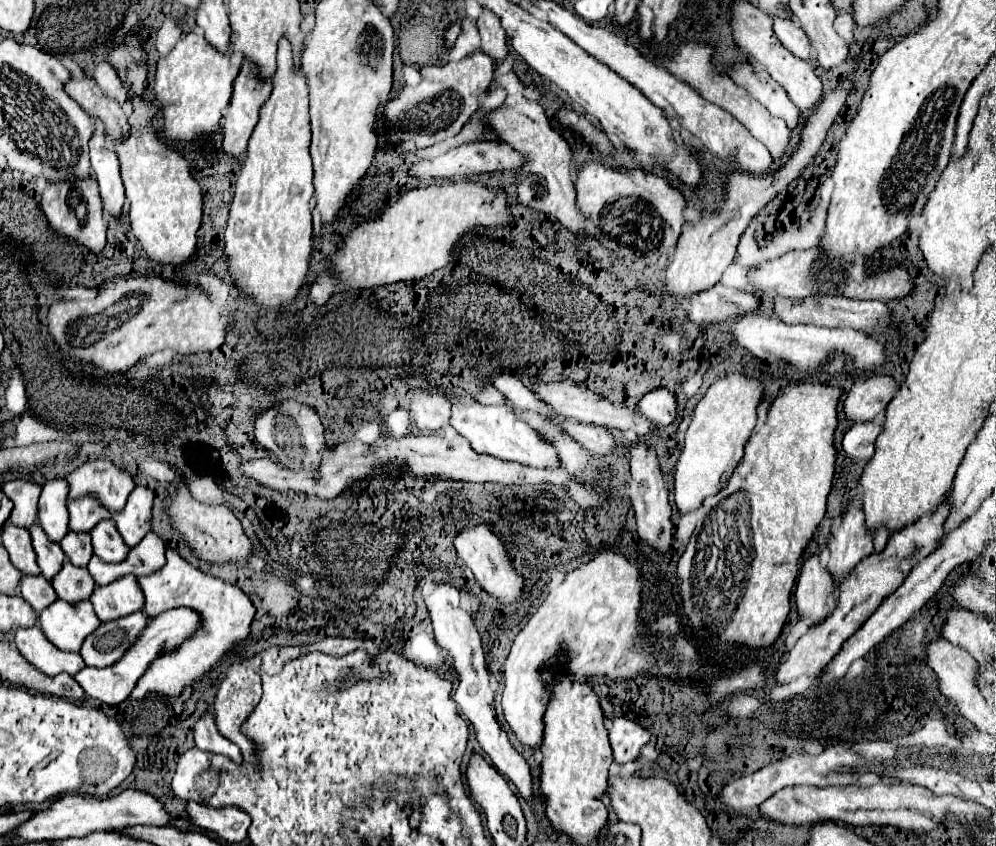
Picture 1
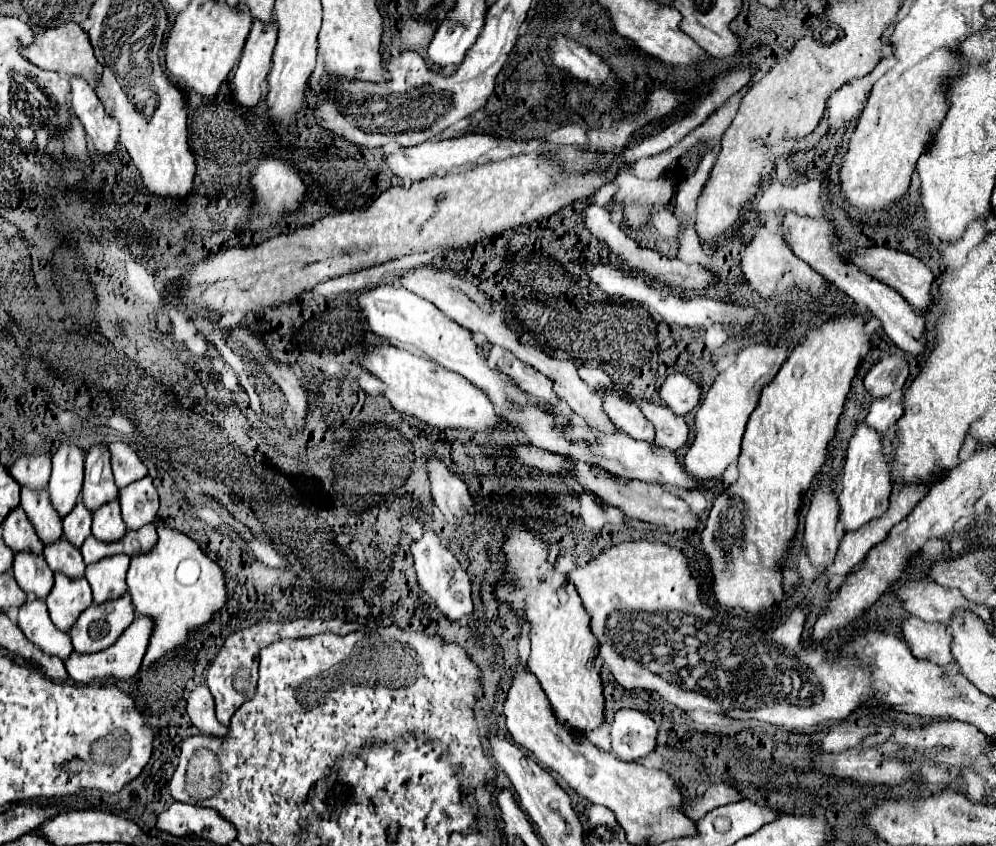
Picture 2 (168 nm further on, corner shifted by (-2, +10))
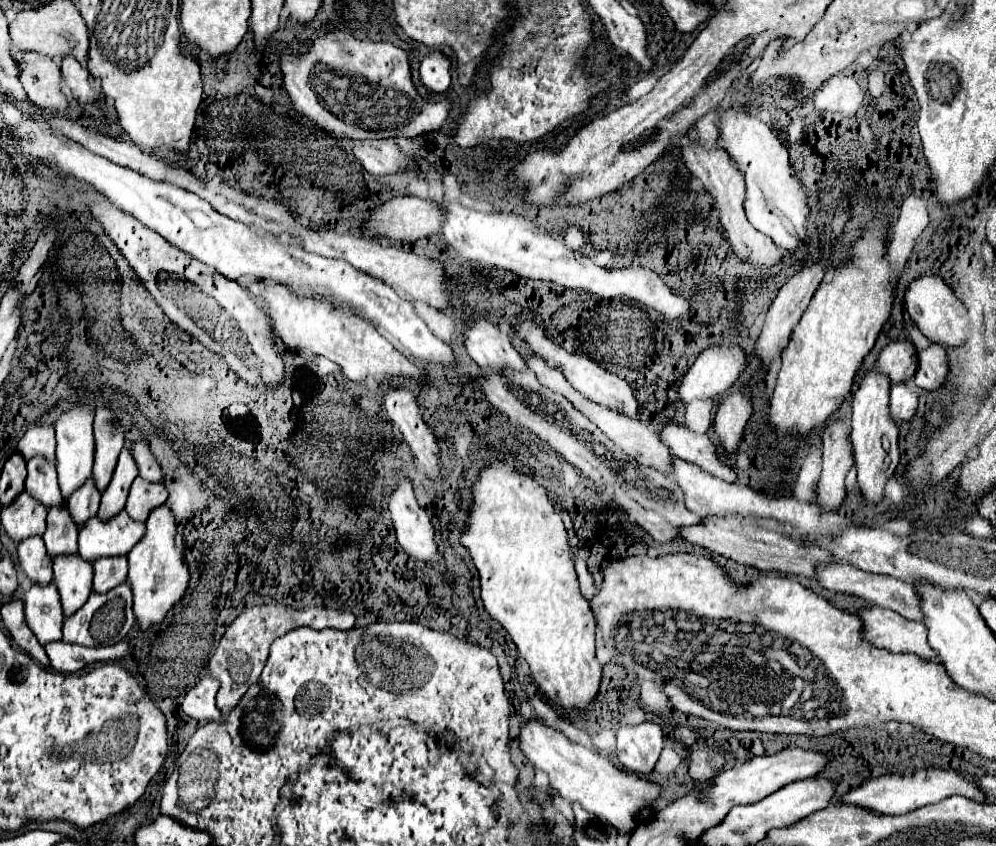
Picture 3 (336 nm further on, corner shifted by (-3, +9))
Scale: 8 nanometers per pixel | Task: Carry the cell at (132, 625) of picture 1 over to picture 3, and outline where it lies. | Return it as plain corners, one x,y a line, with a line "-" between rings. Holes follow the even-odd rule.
122,583
120,587
104,595
92,593
84,607
80,607
72,617
66,617
62,633
64,633
66,643
84,645
84,647
108,647
108,645
116,645
118,641
122,641
132,629
134,621
136,617
132,613
132,591
128,583

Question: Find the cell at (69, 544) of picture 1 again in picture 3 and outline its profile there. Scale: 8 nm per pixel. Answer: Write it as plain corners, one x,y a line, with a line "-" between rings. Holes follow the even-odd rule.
88,479
88,483
84,483
84,487
80,487
80,491
76,491
68,499
70,517
78,527
84,527
84,523
96,515
98,505
100,505
100,493
92,487
92,479

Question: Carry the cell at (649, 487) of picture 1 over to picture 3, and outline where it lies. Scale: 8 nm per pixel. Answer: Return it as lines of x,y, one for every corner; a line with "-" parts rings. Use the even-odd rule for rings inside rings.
530,323
528,329
518,331
518,339
514,339
514,345
518,345
520,339
524,339
534,353
546,357
546,359
548,359
548,365
560,369
560,371
566,375
566,379
572,383
572,387
574,387
576,391
580,391
584,397
588,397
590,401
594,401
594,403
598,403
598,405
602,405
602,407
608,407
608,409
612,409
612,411
624,413
624,415
628,415
628,417
634,417
634,419
638,417
638,413
640,413
638,401
634,399
632,389
630,389
630,385
628,385
624,379
620,379
620,377
616,377
614,373
602,369
596,361
592,361
592,359
588,359
588,357
584,357
584,355
574,355
574,353
564,351
564,349
558,347
552,339
548,339
546,333
544,333
536,323

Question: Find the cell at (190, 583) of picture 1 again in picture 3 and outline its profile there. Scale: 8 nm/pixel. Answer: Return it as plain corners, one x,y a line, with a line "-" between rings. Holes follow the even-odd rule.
166,505
156,507
146,523
146,535
128,553
128,583
134,593
134,615
140,631
146,633
152,627
162,625
168,613
178,601
184,599
190,583
190,569
184,561
184,541
174,531
174,517

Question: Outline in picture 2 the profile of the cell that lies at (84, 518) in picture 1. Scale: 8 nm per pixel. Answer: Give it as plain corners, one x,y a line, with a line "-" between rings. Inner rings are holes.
93,444
85,458
85,482
81,498
89,510
111,502
119,488
111,478
111,454
107,454
107,444

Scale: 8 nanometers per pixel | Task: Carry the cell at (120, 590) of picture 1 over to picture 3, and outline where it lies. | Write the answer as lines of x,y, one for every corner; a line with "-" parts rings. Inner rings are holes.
104,557
94,561
94,591
106,593
126,581
128,561
126,557

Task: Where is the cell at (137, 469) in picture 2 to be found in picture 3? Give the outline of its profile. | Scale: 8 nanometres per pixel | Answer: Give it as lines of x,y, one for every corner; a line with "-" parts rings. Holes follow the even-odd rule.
134,443
134,445
130,447
130,451
132,451
132,457
134,457
134,461
136,461
138,475
140,475
142,479
146,479
146,481
162,481
162,471
160,471
156,459
152,457
152,453
150,453
150,449
148,449
146,445

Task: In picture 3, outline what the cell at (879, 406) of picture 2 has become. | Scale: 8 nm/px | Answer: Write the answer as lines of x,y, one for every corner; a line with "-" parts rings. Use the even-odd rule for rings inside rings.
904,383
892,385
888,407
890,407
890,417
896,423
908,421
916,413
916,405
918,405
918,395
914,391
910,391

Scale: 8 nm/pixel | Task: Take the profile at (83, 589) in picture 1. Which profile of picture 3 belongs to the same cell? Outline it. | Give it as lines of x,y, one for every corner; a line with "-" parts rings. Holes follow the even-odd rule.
66,505
62,509
54,507
48,511
48,527
42,535
48,555
54,559
58,555
76,555
78,553
78,527
72,525

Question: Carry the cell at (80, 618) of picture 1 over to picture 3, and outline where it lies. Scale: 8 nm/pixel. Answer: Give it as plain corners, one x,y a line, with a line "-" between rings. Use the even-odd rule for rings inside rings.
72,555
72,559
54,559
54,585
60,593
64,617
70,617
92,593
92,563
84,563
78,555

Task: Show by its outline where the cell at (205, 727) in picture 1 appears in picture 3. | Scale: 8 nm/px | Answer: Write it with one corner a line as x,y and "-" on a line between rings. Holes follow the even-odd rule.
204,677
196,687
192,687
186,693
186,697
182,701
184,713
196,721
222,723
224,715
216,707
218,687
220,687
220,683
216,683
212,677

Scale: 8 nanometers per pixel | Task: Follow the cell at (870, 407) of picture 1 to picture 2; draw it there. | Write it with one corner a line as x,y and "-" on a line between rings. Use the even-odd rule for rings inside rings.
885,356
865,374
863,384
875,398
883,398
897,390
903,390
907,378
909,378
907,360
903,356

